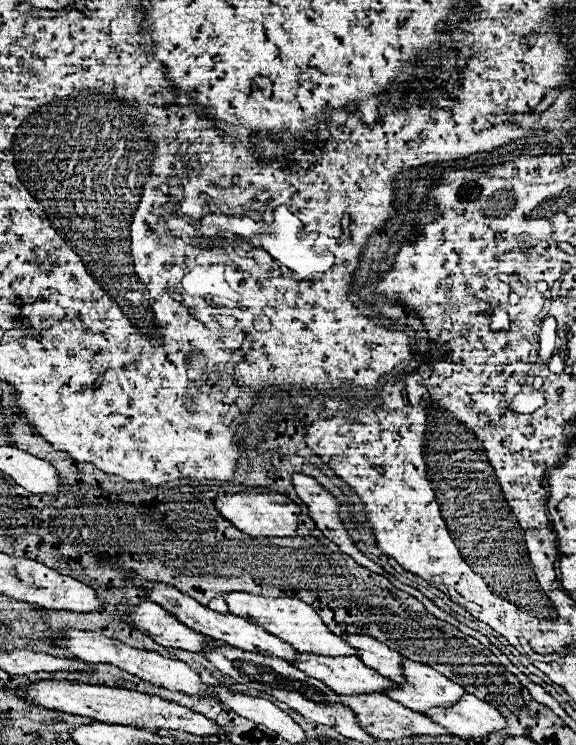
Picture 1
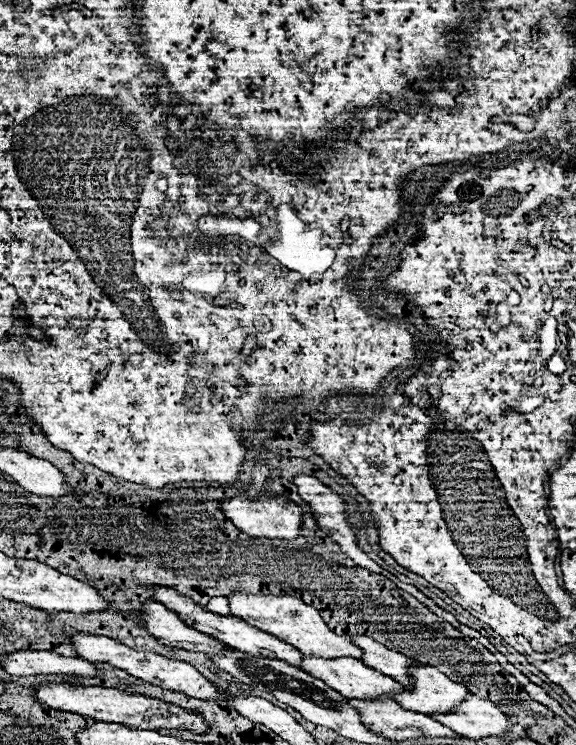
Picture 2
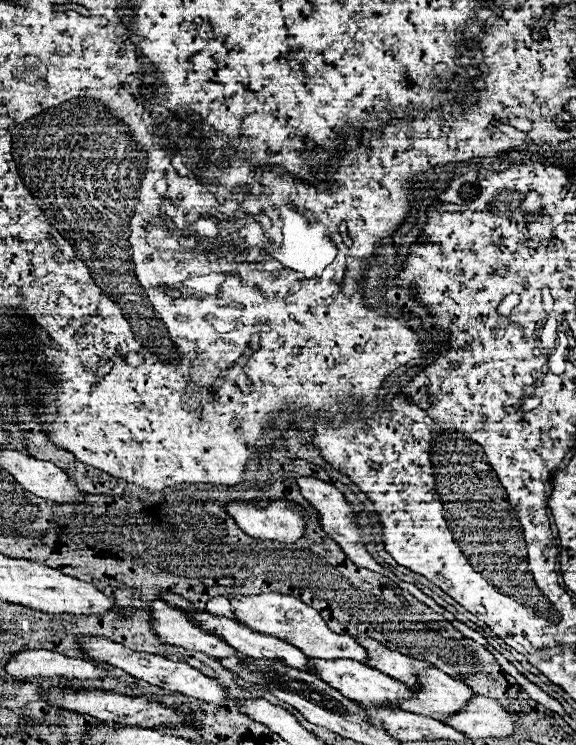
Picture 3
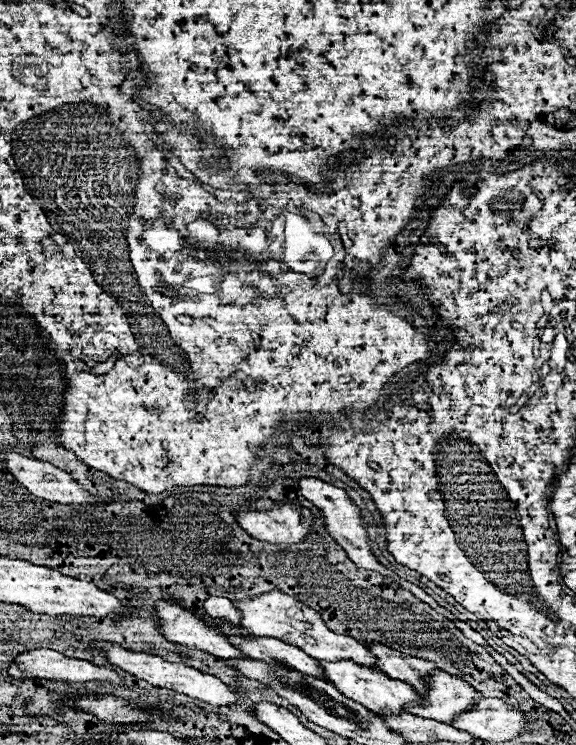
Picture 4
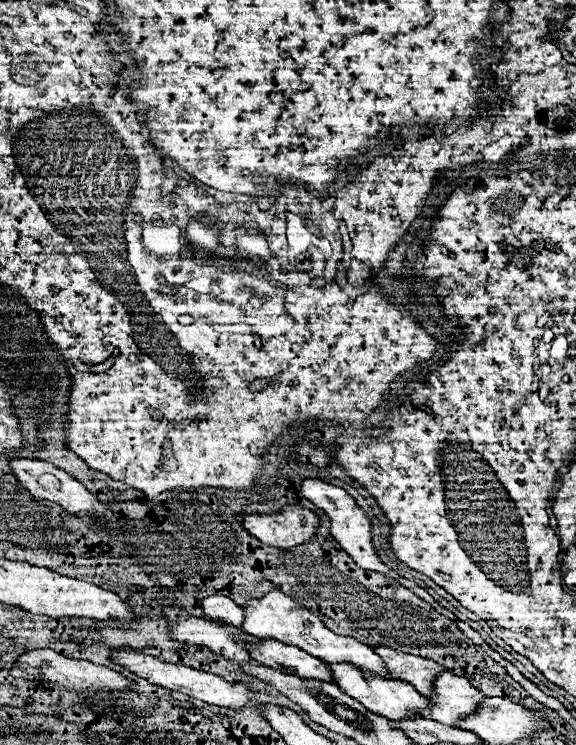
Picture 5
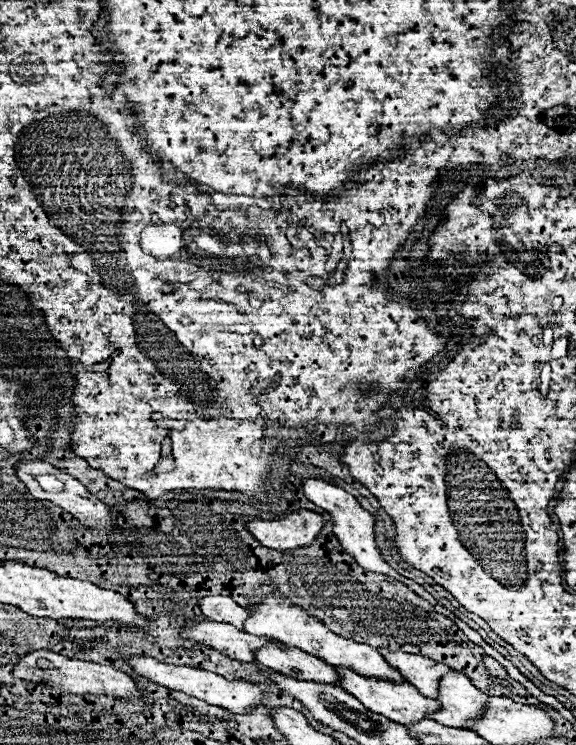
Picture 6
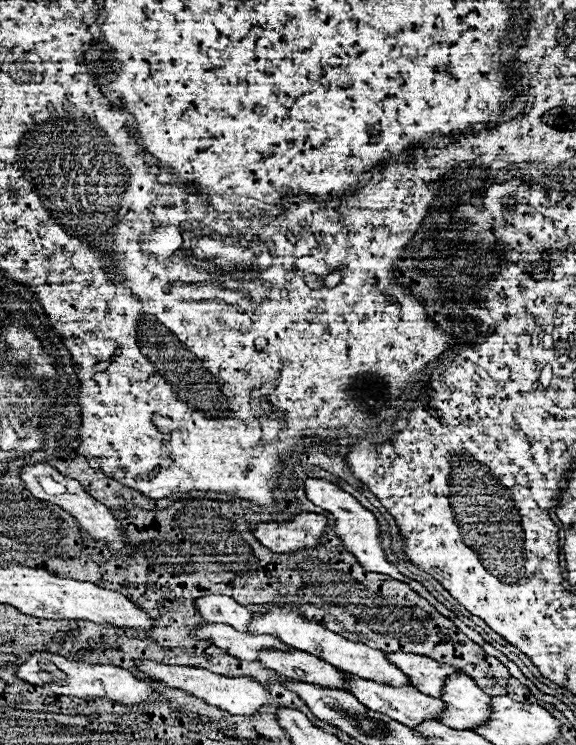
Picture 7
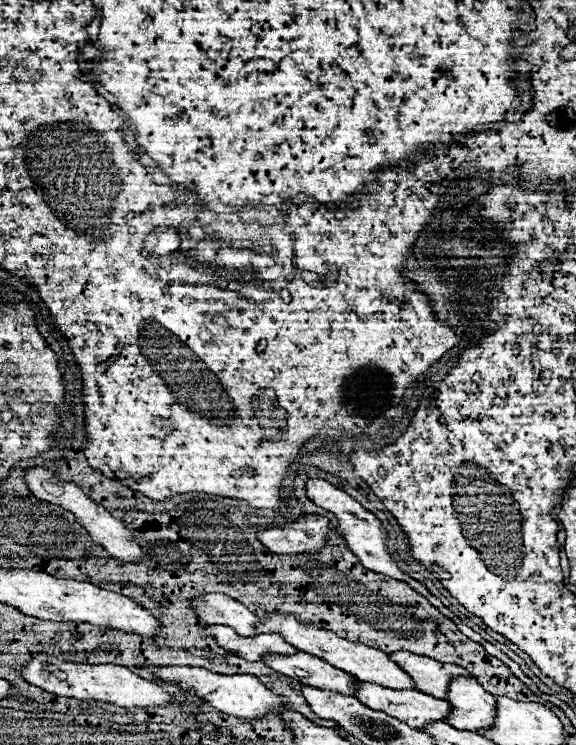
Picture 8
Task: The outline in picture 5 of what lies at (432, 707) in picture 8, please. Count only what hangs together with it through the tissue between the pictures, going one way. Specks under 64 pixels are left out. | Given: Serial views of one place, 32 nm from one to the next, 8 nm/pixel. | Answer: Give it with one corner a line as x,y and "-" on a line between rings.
328,664
328,666
332,666
332,674
336,674
336,684
346,694
352,694
352,698
362,702
366,706
366,710
372,710
374,714
384,714
388,720
406,720
406,718
414,720
414,718
422,716
420,714
422,710
428,710
434,706
430,698
424,698
422,694
418,694
416,688
412,688
412,684
408,684
408,682
380,678
374,674
364,674
348,664

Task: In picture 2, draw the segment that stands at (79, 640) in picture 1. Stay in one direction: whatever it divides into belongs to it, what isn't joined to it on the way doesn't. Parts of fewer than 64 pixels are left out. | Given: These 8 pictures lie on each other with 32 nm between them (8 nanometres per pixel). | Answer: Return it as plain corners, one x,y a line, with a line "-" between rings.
72,634
72,644
74,650
78,652
78,656
82,656
88,662
106,662
112,664
120,670
126,670
130,676
136,676
144,682
150,682
154,686
172,690
172,692
182,692
188,694
190,698
198,698
198,700
214,700
214,702
224,702
224,696
220,694
220,686
216,686
214,682
206,680
198,670
194,670
188,662
178,662
178,660
170,660
164,658
160,654
154,652
138,652
132,650
112,638
106,636
94,636
94,634

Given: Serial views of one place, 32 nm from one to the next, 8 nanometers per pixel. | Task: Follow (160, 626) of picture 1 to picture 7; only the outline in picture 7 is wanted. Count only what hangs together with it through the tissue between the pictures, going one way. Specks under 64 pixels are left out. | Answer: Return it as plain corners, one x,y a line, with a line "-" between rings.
204,624
196,632
198,638
212,640
218,648
222,648
226,654
236,656
240,660
254,662
258,660
258,654
264,650
278,650
278,652
292,652
294,648
284,644
278,636
254,636
254,634
240,634
232,630
228,624

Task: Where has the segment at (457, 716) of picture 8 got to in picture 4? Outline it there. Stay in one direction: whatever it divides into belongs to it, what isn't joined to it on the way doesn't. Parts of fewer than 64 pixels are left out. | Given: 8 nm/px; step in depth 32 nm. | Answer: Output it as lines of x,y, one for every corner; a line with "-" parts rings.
440,670
430,674
428,694
422,698
422,706
408,706
410,714
452,724
454,718
470,710
482,698
482,694
476,692
466,680

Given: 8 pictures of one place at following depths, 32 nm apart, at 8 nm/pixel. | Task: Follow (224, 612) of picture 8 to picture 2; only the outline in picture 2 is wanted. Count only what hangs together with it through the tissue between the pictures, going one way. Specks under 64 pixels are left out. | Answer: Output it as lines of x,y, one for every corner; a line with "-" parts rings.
216,596
208,602
206,610
214,612
214,614
230,614
230,608
228,608
228,598
226,596

